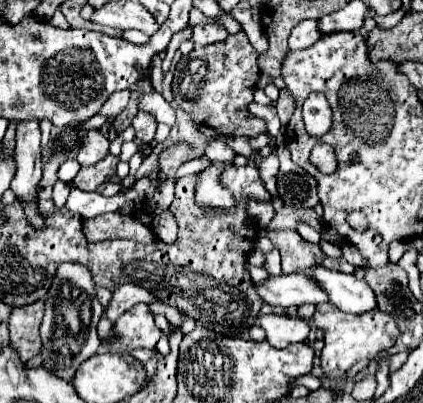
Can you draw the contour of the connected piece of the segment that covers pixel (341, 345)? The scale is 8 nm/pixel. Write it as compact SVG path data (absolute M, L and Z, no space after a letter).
M318 304L314 324L324 332L324 348L320 354L320 366L328 378L350 380L362 368L366 368L380 352L390 350L398 336L398 326L390 314L382 314L378 308L366 314L346 314L334 304Z

